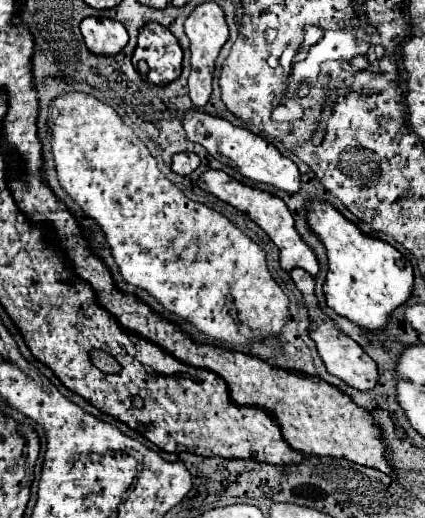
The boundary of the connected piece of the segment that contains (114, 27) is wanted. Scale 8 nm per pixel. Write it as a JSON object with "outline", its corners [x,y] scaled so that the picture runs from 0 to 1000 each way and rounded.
{"outline":[[[209,31],[191,42],[191,66],[219,104],[271,108],[299,89],[299,58],[285,42]]]}

